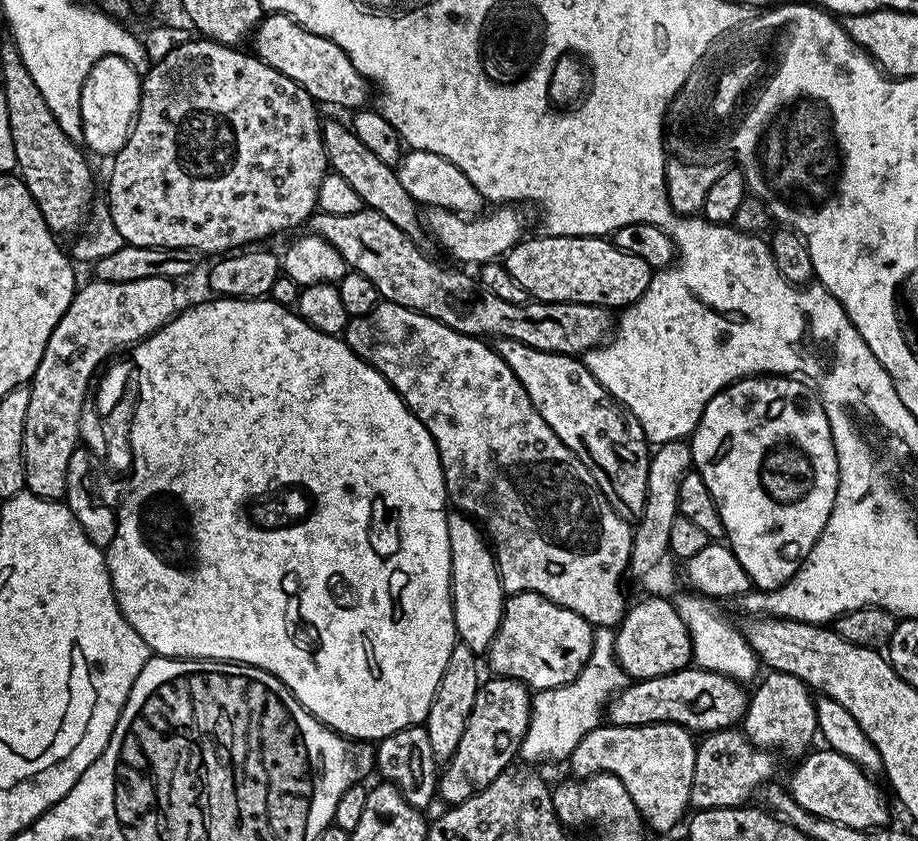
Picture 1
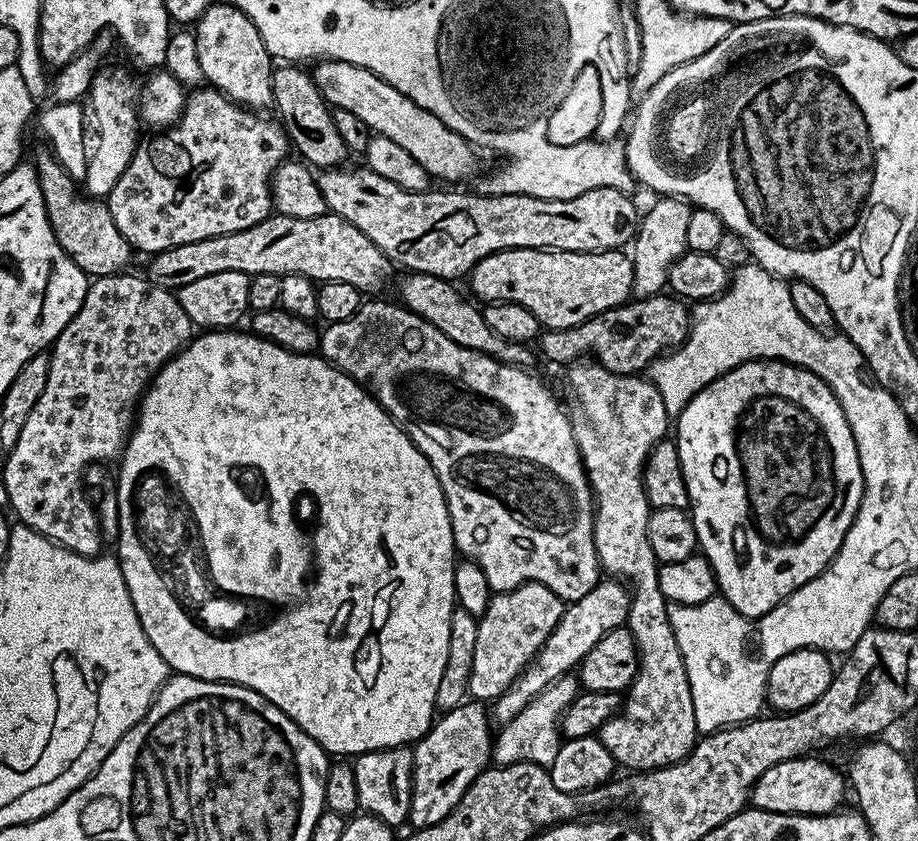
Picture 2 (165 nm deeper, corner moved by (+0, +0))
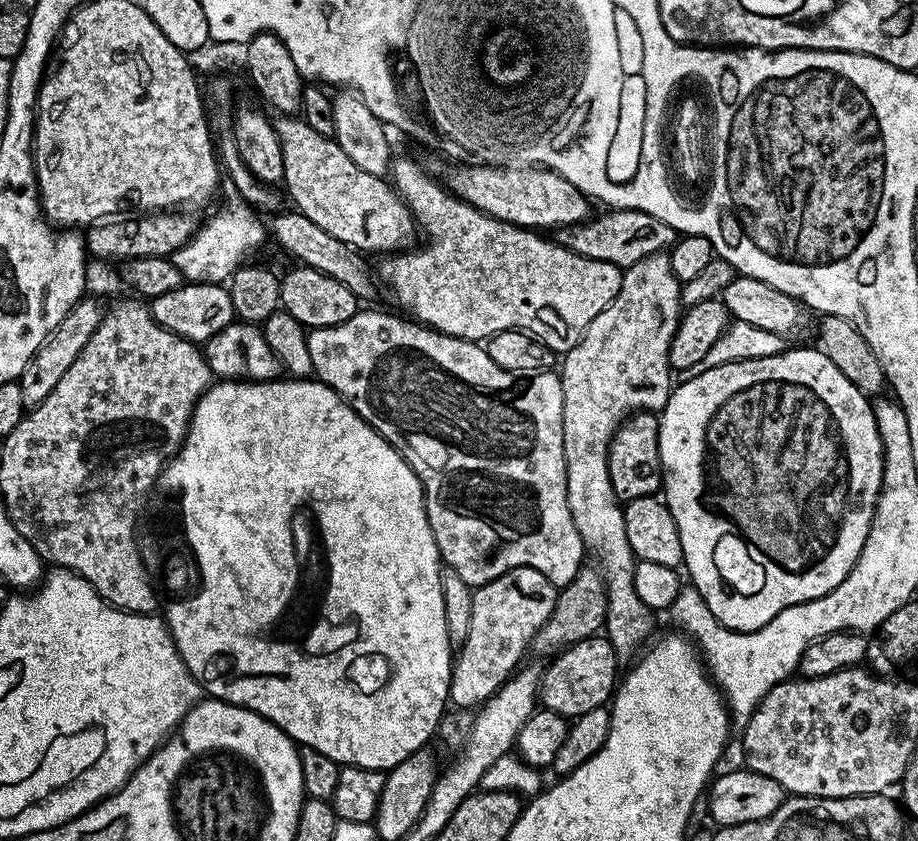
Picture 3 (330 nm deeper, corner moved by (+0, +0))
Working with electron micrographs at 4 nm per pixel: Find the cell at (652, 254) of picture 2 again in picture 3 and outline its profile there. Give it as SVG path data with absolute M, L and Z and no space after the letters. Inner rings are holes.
M667 251L650 254L642 258L642 262L634 262L623 269L618 294L610 306L606 306L606 310L602 310L602 314L598 314L590 326L586 326L580 341L563 353L558 368L562 382L562 446L566 458L566 498L570 502L570 518L574 518L574 526L578 526L578 534L585 549L591 553L596 552L600 562L598 571L604 578L608 599L603 631L614 646L616 659L620 662L628 659L631 661L637 655L636 648L643 649L649 643L648 635L652 632L654 612L646 606L646 602L642 602L642 598L638 598L638 592L634 590L637 558L630 550L630 541L626 538L622 501L614 494L614 486L610 486L608 444L617 428L632 413L659 413L672 396L674 372L668 366L668 350L672 335L680 325L681 287L682 281L674 274Z

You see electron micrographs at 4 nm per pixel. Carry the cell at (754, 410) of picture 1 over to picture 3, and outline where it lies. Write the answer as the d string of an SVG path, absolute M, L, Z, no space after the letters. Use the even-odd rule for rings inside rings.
M789 347L787 350L779 352L777 356L763 356L757 360L739 360L722 366L704 368L695 374L689 375L684 378L689 378L689 380L684 380L681 384L679 381L673 387L671 398L666 402L666 406L658 416L660 422L658 446L660 447L660 470L662 473L662 499L667 504L670 514L674 514L674 522L678 526L678 538L682 538L683 567L688 568L688 576L692 579L689 580L691 587L696 588L698 594L702 594L706 606L710 606L710 614L714 614L716 621L726 625L727 628L731 628L733 632L753 632L758 630L762 626L766 626L766 622L773 620L782 610L786 610L795 604L805 604L811 600L817 600L826 594L830 594L830 590L837 588L846 578L846 574L850 574L854 562L858 562L858 554L862 554L862 546L870 534L870 526L876 513L876 503L880 497L882 470L884 469L884 447L878 434L876 413L869 397L860 392L858 386L854 386L854 382L850 382L850 378L846 378L846 374L842 374L842 370L838 370L838 366L834 366L834 362L830 362L830 358L826 358L826 354L820 351L819 347L791 348Z

